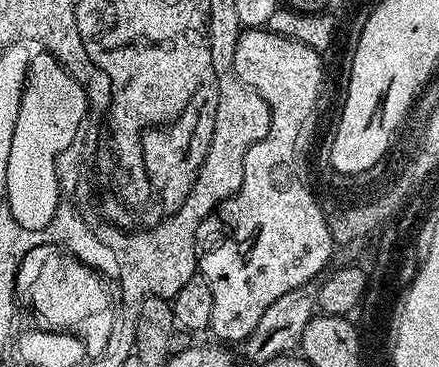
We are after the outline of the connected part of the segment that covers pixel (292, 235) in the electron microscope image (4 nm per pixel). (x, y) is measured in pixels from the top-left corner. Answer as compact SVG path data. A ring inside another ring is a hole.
M266 26L239 32L233 53L235 72L241 81L245 81L245 85L252 87L269 105L271 128L265 137L261 137L261 141L249 149L249 153L245 153L245 177L229 203L231 236L220 245L219 251L207 251L204 255L202 252L197 259L198 274L203 275L205 281L209 281L209 289L213 289L213 317L209 331L216 335L214 338L220 344L239 345L246 341L257 327L265 309L277 297L322 276L323 266L331 259L333 238L328 216L323 216L323 211L311 192L312 188L300 179L295 179L295 171L291 171L291 153L300 148L299 134L310 121L311 114L315 111L315 102L319 99L319 90L323 87L323 58L309 44L269 31Z

